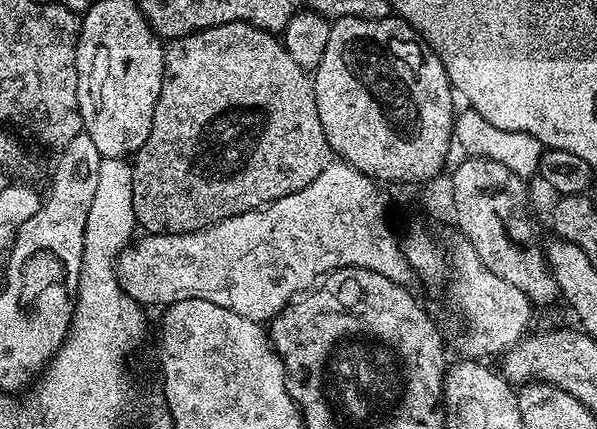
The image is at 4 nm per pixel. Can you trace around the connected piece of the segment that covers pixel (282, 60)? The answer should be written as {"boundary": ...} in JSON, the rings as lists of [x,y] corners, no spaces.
{"boundary":[[[244,21],[222,23],[209,29],[200,29],[189,33],[186,37],[174,37],[167,42],[164,50],[164,78],[162,91],[158,95],[158,103],[154,107],[154,123],[150,127],[150,135],[146,143],[134,154],[131,162],[133,171],[133,207],[136,224],[145,234],[150,233],[197,233],[207,225],[218,223],[235,213],[245,213],[251,209],[263,209],[271,201],[282,199],[286,195],[294,195],[294,191],[302,191],[330,164],[333,151],[328,146],[322,123],[318,119],[316,96],[312,86],[309,70],[304,69],[284,50],[283,40],[260,29],[257,25],[248,25]]]}

